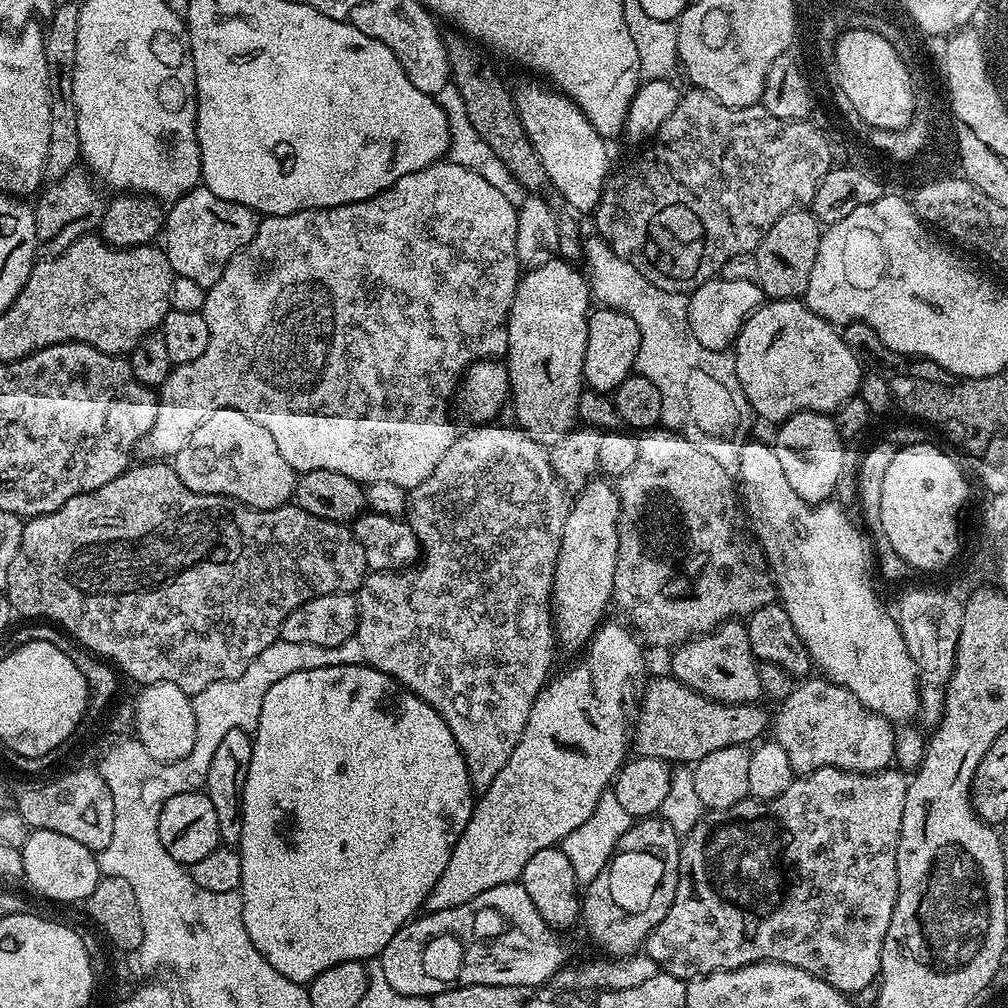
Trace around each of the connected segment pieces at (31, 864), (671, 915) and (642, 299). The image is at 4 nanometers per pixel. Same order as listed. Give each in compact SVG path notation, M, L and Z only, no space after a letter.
M54 830L29 831L20 853L24 863L23 879L28 880L38 895L60 904L87 901L102 875L97 857L89 848L82 846L82 842L74 842L74 838L66 838L66 834L54 834Z
M889 766L880 772L847 772L841 768L819 768L793 779L782 794L773 800L749 798L721 812L709 811L684 837L680 846L680 877L674 894L674 902L662 918L662 922L650 935L646 953L663 971L688 982L693 977L724 969L740 968L745 964L762 960L776 960L800 967L812 975L820 976L830 986L845 994L863 993L877 983L882 962L882 942L886 930L890 930L890 918L894 914L894 902L898 898L898 866L896 851L902 830L902 810L906 806L908 780L903 771Z
M599 235L585 239L582 244L582 260L588 263L586 274L590 283L590 296L597 305L624 312L634 322L638 322L640 349L636 359L635 371L639 375L650 378L654 386L658 386L658 394L662 394L663 427L679 432L694 446L706 450L710 458L714 458L722 466L722 470L736 474L740 471L740 451L745 437L752 428L754 413L746 394L742 390L742 382L738 382L736 358L731 351L710 350L694 338L688 321L688 296L678 292L667 292L654 282L650 282L628 260L614 254L605 240Z

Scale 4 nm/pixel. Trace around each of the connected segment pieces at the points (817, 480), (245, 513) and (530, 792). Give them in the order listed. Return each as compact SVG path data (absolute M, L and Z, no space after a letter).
M799 412L779 425L774 439L778 462L786 474L786 482L794 489L794 494L808 504L823 504L833 499L846 459L845 441L836 429L835 419L823 412Z
M148 463L152 464L140 464L137 468L129 467L120 476L115 476L110 482L106 482L106 486L102 486L93 492L78 494L74 498L70 498L70 502L58 506L58 510L25 519L24 529L20 535L18 554L14 554L14 562L10 566L6 581L8 601L12 603L13 609L15 609L19 615L21 612L24 616L36 616L32 618L39 618L41 621L51 622L53 625L59 626L73 641L79 642L83 647L87 648L89 652L103 658L105 661L111 662L123 675L125 672L130 679L137 680L137 685L143 686L145 684L157 684L158 682L170 682L174 686L178 686L178 690L182 690L189 694L195 694L202 690L206 690L206 686L210 686L219 680L238 678L238 674L243 674L246 671L246 666L250 666L250 662L254 662L254 658L258 658L258 654L262 654L262 650L266 650L266 646L270 646L276 640L280 639L282 622L286 622L286 618L290 618L290 614L294 614L294 610L298 610L298 606L302 606L306 602L310 602L310 598L318 598L322 594L334 594L335 592L355 593L360 585L364 583L364 578L370 571L368 563L366 562L366 554L362 550L358 538L352 532L348 524L335 524L333 520L323 520L314 514L310 514L306 510L296 507L295 503L292 502L286 503L280 508L257 510L257 508L251 508L245 504L240 504L230 496L207 496L206 494L195 492L187 488L178 478L176 469L171 463Z
M601 623L597 628L583 649L579 657L581 660L573 668L566 669L561 676L553 675L536 695L526 730L518 746L514 746L514 754L510 754L498 778L490 782L487 790L479 793L470 822L466 822L466 830L462 830L450 854L450 862L446 862L446 870L442 870L442 878L434 882L430 894L424 899L427 911L437 912L462 906L478 898L478 894L494 890L494 886L517 883L526 862L538 850L557 847L566 834L578 830L578 826L582 826L582 822L594 814L598 798L602 798L604 791L615 781L617 772L626 763L628 748L630 752L628 691L644 668L645 649L631 627L623 623L608 623Z

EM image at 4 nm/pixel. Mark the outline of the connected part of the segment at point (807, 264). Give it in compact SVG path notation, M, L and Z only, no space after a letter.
M808 210L782 214L782 218L778 218L774 226L770 226L754 253L758 262L756 280L765 297L774 300L803 297L810 282L810 270L814 270L814 258L818 254L821 235L820 221Z

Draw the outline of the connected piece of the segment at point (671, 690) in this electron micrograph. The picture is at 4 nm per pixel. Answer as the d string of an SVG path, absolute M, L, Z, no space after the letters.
M665 674L650 681L644 688L640 713L634 716L635 751L642 756L669 762L677 760L677 765L692 766L697 760L706 758L706 754L714 754L714 750L751 745L770 728L770 712L762 705L760 702L721 704Z

